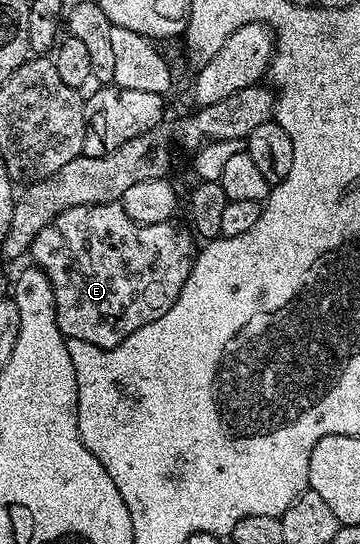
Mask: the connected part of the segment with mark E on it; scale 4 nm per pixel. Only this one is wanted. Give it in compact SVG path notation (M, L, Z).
M116 202L66 208L52 224L35 235L29 256L35 259L32 260L34 267L49 278L57 326L67 340L112 348L125 342L129 334L141 330L141 326L149 326L149 322L161 318L161 314L177 302L177 294L181 294L181 286L185 286L191 273L197 244L190 231L182 232L173 225L171 222L146 226L134 224L125 214L122 203Z

